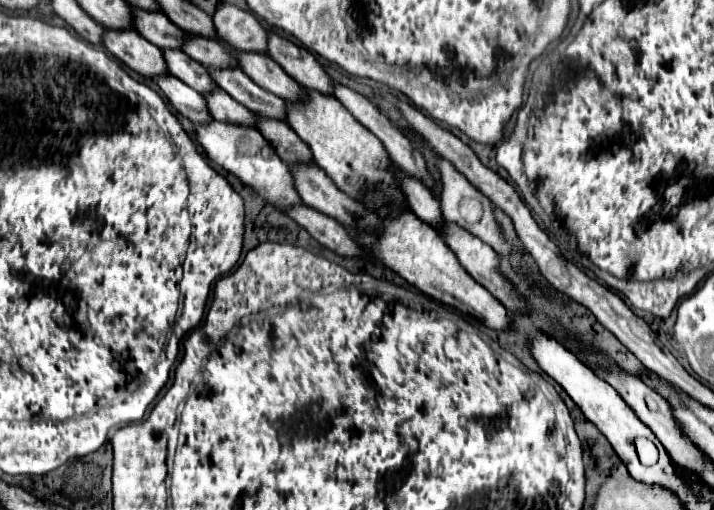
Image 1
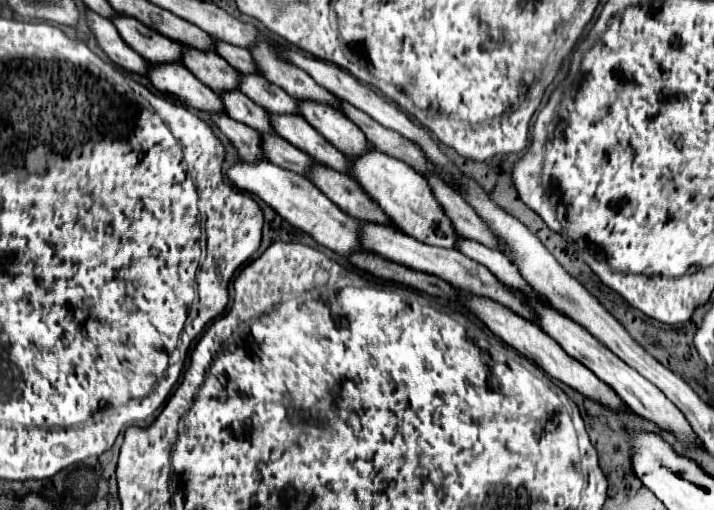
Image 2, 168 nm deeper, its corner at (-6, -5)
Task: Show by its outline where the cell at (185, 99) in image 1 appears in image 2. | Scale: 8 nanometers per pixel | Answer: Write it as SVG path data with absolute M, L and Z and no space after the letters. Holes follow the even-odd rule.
M226 112L224 114L210 114L212 122L220 128L220 132L232 142L232 146L238 150L240 156L250 158L250 162L254 162L254 158L262 158L262 150L258 150L258 132L252 130L246 124L240 124L236 120L232 120Z

